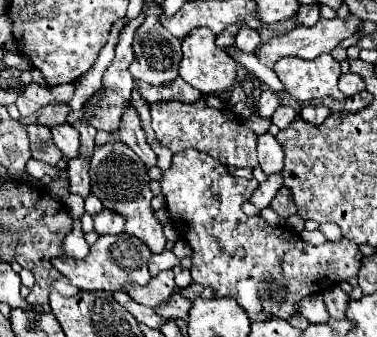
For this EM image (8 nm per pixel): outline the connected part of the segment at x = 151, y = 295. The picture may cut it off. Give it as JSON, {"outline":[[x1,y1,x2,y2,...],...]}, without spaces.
{"outline":[[163,270,157,276,153,276,149,280,149,284,145,284,145,286,129,282,125,286,125,292,137,304,143,304,143,306,149,306,149,308,157,308,157,306,161,306,163,302,167,302,175,294,175,288,177,286,175,286,175,280,173,280,173,272,171,270]]}

